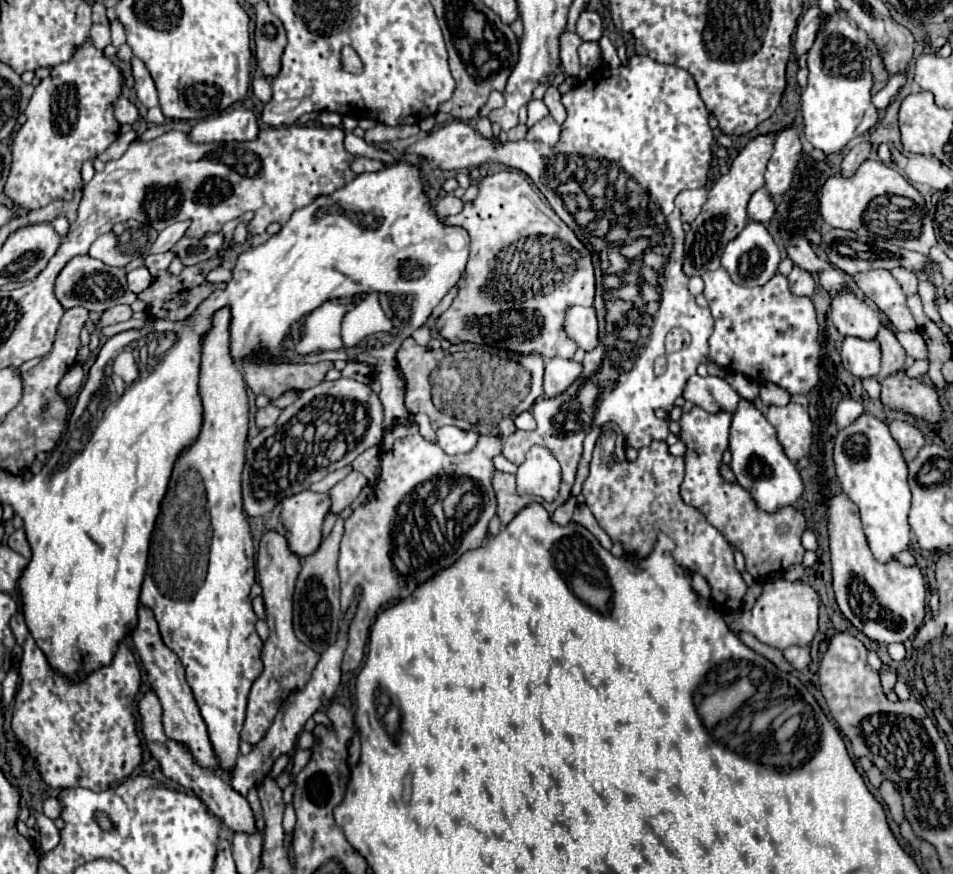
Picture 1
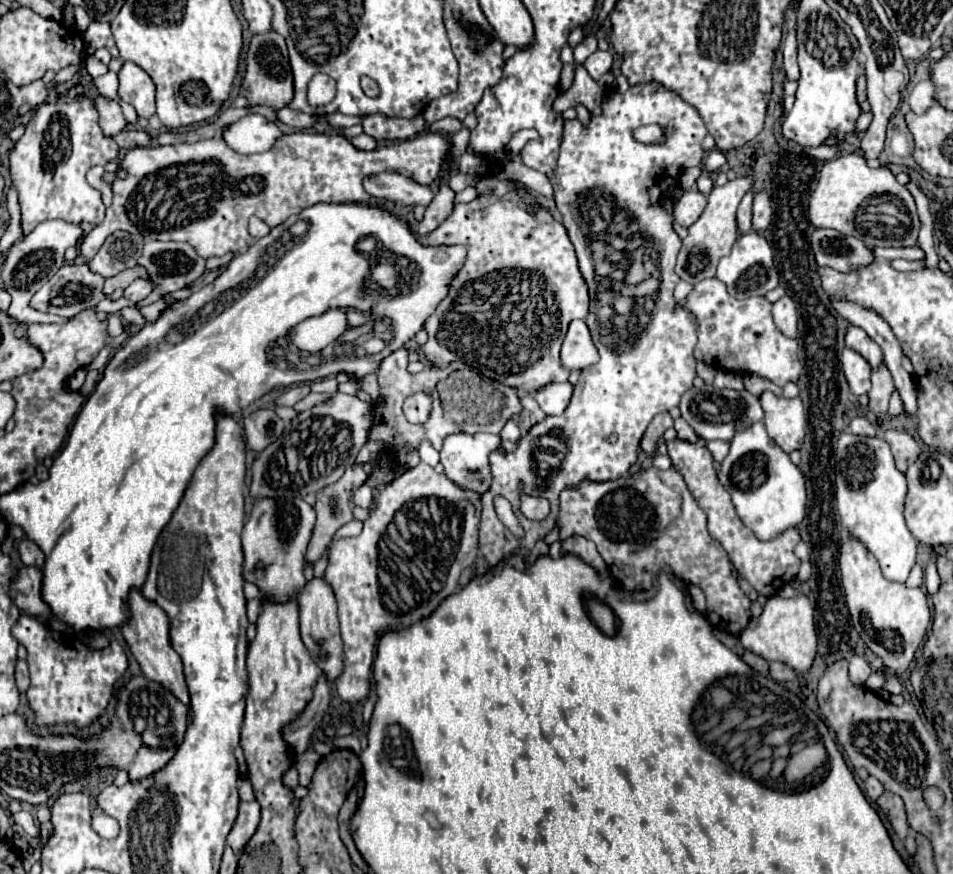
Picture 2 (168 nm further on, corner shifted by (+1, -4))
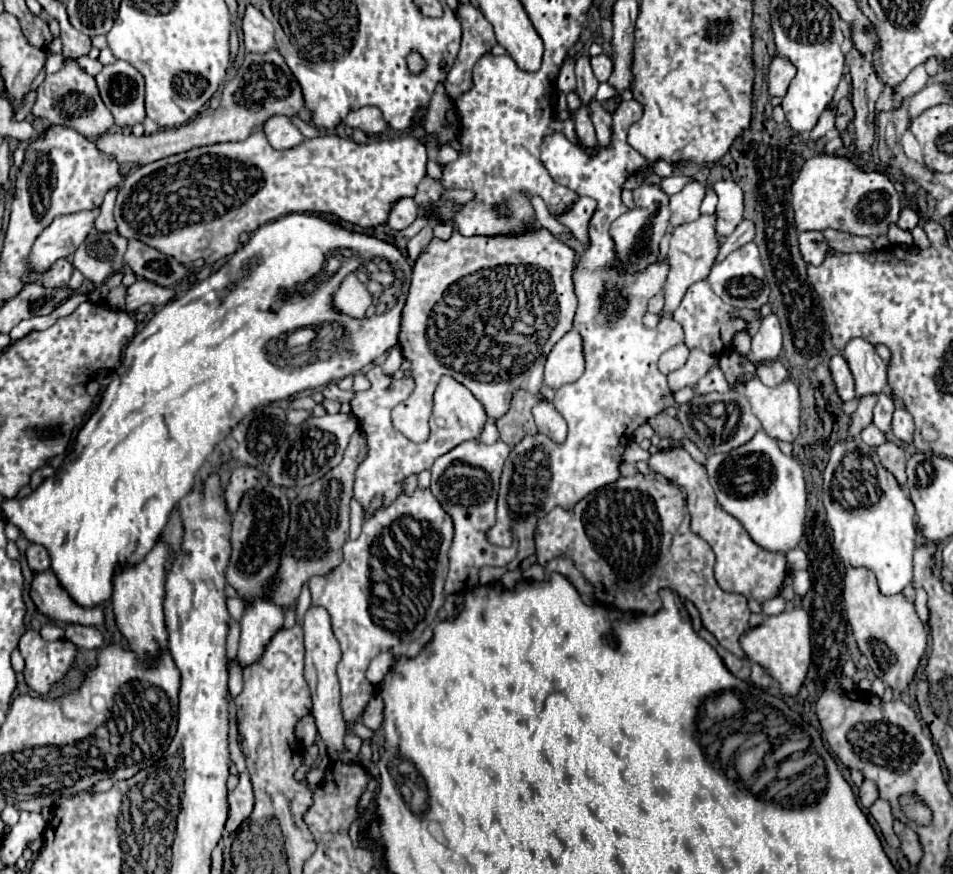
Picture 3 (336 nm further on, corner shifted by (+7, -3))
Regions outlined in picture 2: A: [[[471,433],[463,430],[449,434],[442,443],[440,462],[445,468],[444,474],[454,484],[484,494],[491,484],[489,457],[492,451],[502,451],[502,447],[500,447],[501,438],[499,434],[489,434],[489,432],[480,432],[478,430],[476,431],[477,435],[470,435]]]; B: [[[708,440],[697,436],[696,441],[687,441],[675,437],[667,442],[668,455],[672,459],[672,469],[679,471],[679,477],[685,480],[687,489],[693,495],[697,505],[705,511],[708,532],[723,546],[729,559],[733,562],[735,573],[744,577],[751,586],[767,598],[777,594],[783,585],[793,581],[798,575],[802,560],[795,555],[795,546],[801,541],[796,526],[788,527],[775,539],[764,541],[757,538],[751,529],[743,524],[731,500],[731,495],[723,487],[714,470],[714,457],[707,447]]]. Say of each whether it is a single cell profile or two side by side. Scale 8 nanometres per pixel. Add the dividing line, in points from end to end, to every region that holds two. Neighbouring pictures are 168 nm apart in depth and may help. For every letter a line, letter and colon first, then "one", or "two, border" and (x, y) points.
A: one
B: one

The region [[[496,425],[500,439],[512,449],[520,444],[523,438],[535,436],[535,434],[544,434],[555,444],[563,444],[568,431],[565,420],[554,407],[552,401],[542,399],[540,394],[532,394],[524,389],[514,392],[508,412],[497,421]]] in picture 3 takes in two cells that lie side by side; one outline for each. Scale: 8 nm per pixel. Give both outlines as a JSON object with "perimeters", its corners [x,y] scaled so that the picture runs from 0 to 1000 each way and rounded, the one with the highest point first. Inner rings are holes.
{"perimeters":[[[[545,445],[539,449],[533,471],[520,484],[529,508],[538,514],[549,501],[565,497],[558,468],[567,457],[567,451],[558,451],[554,446]]],[[[568,455],[558,468],[558,473],[565,497],[571,497],[582,508],[591,508],[595,500],[595,486],[579,459]]]]}

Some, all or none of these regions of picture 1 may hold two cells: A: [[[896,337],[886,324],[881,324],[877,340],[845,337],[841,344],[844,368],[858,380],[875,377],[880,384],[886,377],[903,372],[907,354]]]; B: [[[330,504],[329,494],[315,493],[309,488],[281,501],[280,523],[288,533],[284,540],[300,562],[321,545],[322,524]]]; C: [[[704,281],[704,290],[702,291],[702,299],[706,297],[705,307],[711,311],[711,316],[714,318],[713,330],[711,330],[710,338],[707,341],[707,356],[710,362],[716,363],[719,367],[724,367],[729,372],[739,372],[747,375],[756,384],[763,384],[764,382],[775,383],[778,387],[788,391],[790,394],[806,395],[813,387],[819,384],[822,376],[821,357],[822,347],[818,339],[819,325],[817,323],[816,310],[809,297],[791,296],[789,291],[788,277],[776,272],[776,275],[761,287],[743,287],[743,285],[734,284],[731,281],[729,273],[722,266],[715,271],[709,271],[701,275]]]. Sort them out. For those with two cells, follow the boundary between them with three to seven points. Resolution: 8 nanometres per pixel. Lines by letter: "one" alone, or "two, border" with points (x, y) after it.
A: two, border (877, 339), (878, 350), (881, 353), (877, 377)
B: one
C: one

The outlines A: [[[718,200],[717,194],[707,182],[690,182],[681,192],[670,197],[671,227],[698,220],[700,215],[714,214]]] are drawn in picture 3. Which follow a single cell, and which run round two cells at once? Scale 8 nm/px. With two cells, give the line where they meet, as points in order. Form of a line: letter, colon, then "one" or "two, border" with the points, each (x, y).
A: two, border (708, 186), (698, 206), (700, 214)

